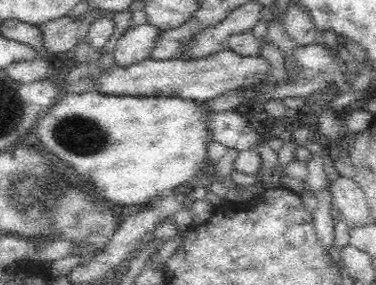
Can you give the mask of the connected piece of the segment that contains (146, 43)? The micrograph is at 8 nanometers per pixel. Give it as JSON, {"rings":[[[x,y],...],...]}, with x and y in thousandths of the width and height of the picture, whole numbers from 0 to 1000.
{"rings":[[[394,81],[354,88],[324,123],[303,168],[301,211],[319,235],[340,235],[346,225],[402,200],[428,105]]]}

